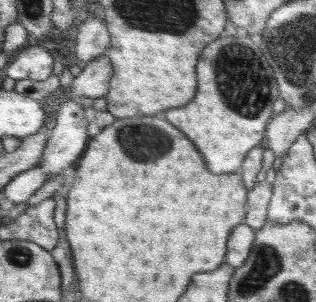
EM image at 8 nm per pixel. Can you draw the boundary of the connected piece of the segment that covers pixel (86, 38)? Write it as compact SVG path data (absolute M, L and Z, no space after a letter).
M95 16L84 17L77 28L78 35L75 38L74 46L76 55L83 66L107 52L111 39L106 22Z

